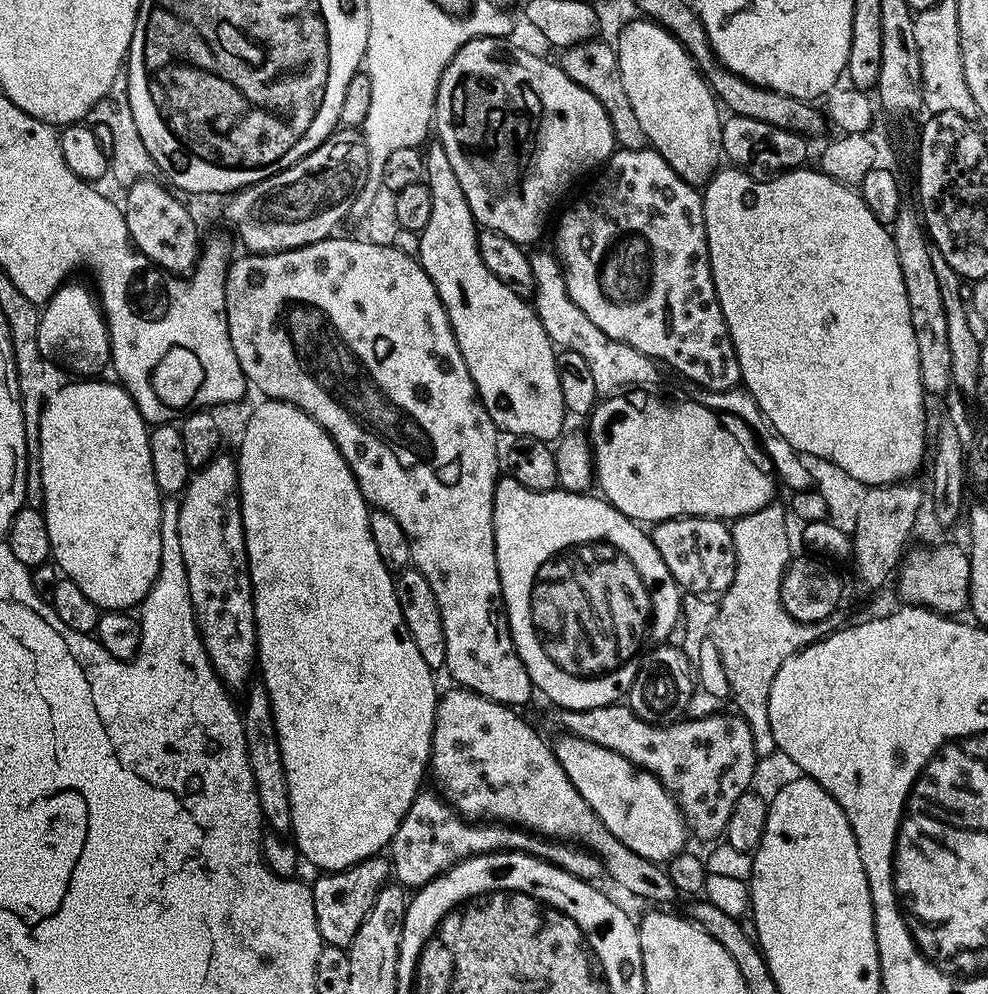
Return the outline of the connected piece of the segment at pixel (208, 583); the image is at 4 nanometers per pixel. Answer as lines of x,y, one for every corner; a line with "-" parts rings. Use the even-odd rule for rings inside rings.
217,454
205,468
191,473
188,487
184,489
179,501
178,536
182,542
182,562
186,562
186,582
190,586
196,629
200,632
216,677
224,683
225,688
235,690
240,687
243,689
253,679
251,676
254,676
258,661
252,579
248,569
246,538
240,509
240,476
236,473
235,459
231,455
224,455

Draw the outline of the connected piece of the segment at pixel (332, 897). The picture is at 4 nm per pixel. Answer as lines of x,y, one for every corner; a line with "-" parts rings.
377,854
358,862
341,872
320,874
310,887
314,898
314,914
318,922
320,939
324,944
333,944
339,948
347,948
354,934
358,934
358,926
370,914
370,906
374,906
376,895
390,880
390,864
383,855

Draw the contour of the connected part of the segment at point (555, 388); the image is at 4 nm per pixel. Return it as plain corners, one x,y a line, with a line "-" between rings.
429,143
427,148
423,153
423,179
430,190
430,222
426,222
418,234
418,259
430,282
434,282
434,290
438,290
442,306
448,311
458,350
462,350
462,358
466,362
466,370
470,370
476,393
501,433
513,432
516,438
528,436
532,440
545,442
559,441
565,431
566,413
556,369
557,349
546,334
535,307
529,301
527,304
513,285
503,284
494,278
494,274
490,274
490,270
486,270
486,262
482,262
482,254
478,254
478,225
466,202
466,194
462,194
462,186
458,186
454,166
450,166
450,158
446,158
446,150
440,143

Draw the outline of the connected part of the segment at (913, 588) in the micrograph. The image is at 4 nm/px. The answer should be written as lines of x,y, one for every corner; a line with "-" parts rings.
952,542
940,544
937,548
914,548
905,555
895,581
896,588
904,599
901,601
908,606
932,608
945,614
960,614
963,608
965,611
969,607
970,594
970,562
967,551

